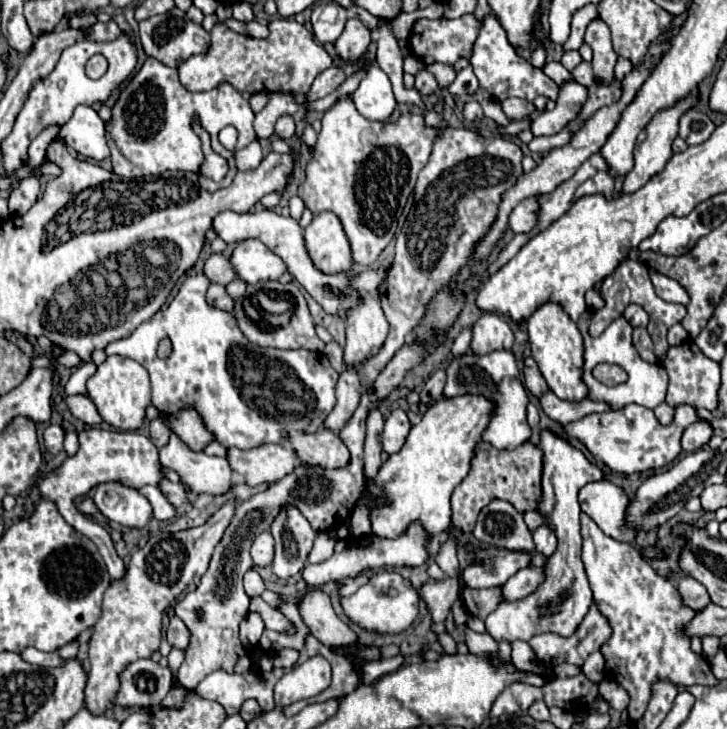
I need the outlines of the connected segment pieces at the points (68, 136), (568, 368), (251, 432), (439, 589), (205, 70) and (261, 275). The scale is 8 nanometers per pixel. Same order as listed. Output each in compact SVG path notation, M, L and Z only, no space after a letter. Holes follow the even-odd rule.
M78 105L68 123L60 127L60 139L84 157L102 161L110 157L104 137L104 121L88 105Z
M546 303L534 311L534 315L528 319L528 341L542 377L558 399L578 403L588 397L588 387L582 381L584 341L576 323L562 311L560 305Z
M204 273L186 277L178 289L178 295L170 301L168 307L160 309L154 319L142 323L128 339L110 343L106 347L106 353L138 361L150 373L152 405L156 405L166 415L174 415L180 409L198 411L206 429L210 429L214 433L214 439L224 447L236 445L240 449L248 449L264 443L278 443L282 429L314 433L336 405L334 389L338 373L332 369L326 355L308 349L280 351L250 345L250 341L240 333L236 317L232 313L212 309L204 301L208 285L210 281L204 277ZM164 337L170 337L172 353L170 357L160 359L156 355L156 349Z
M442 579L434 583L426 583L422 587L422 595L426 605L432 611L434 619L434 631L438 635L438 641L442 643L444 651L454 655L456 653L456 641L444 631L444 619L452 607L452 603L458 599L458 579Z
M274 19L268 23L270 35L266 39L254 39L248 35L240 35L230 31L228 27L224 27L222 23L216 23L214 29L210 31L212 35L212 43L210 49L206 53L200 55L192 55L190 59L186 59L180 67L180 83L188 89L188 91L210 91L214 87L218 87L220 83L230 83L234 89L238 89L240 93L306 93L312 85L312 81L316 79L318 73L322 73L324 69L328 69L332 65L330 55L324 51L322 45L318 45L314 41L314 35L298 21L290 21L290 19Z
M248 239L238 243L230 255L230 263L236 275L248 285L256 285L258 281L278 279L282 273L286 273L284 261L276 257L258 239Z

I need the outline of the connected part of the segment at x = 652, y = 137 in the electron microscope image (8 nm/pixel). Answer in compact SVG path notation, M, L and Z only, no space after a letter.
M690 93L686 99L678 101L674 107L662 109L660 113L656 113L656 117L646 125L646 129L636 139L636 147L634 147L634 169L624 177L622 193L634 193L634 191L638 191L642 185L646 185L650 181L650 177L654 177L656 173L660 173L664 169L664 165L672 157L672 141L678 135L678 119L680 119L680 115L684 111L688 111L690 107L694 107L696 101L698 101L698 93Z

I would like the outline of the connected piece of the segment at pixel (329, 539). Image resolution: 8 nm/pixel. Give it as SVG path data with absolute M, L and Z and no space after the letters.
M326 531L318 533L316 541L314 541L314 547L310 551L308 563L322 563L322 561L326 561L332 555L332 551L334 551L336 541L338 541L338 537L336 537L334 531L330 531L330 533L326 533Z

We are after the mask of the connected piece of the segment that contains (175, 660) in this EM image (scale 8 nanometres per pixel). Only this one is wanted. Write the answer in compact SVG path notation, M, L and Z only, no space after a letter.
M172 647L172 649L170 649L170 653L168 653L168 667L170 667L172 677L174 677L172 687L174 687L174 685L178 685L178 687L180 687L180 683L178 683L178 679L176 679L176 673L178 673L178 669L180 669L180 665L182 665L182 661L184 661L184 655L186 655L186 651L184 651L184 649L176 649L176 647Z

